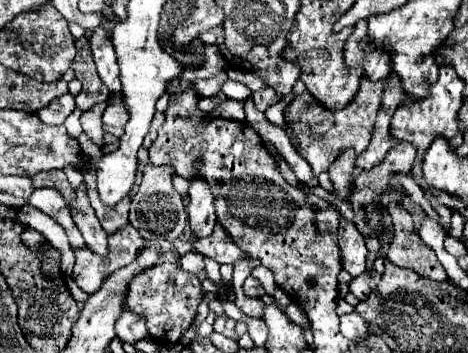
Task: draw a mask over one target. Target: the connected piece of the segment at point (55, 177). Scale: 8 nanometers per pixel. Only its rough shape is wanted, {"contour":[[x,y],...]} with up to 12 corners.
{"contour":[[46,171],[32,177],[34,187],[54,187],[66,203],[74,199],[64,171]]}

